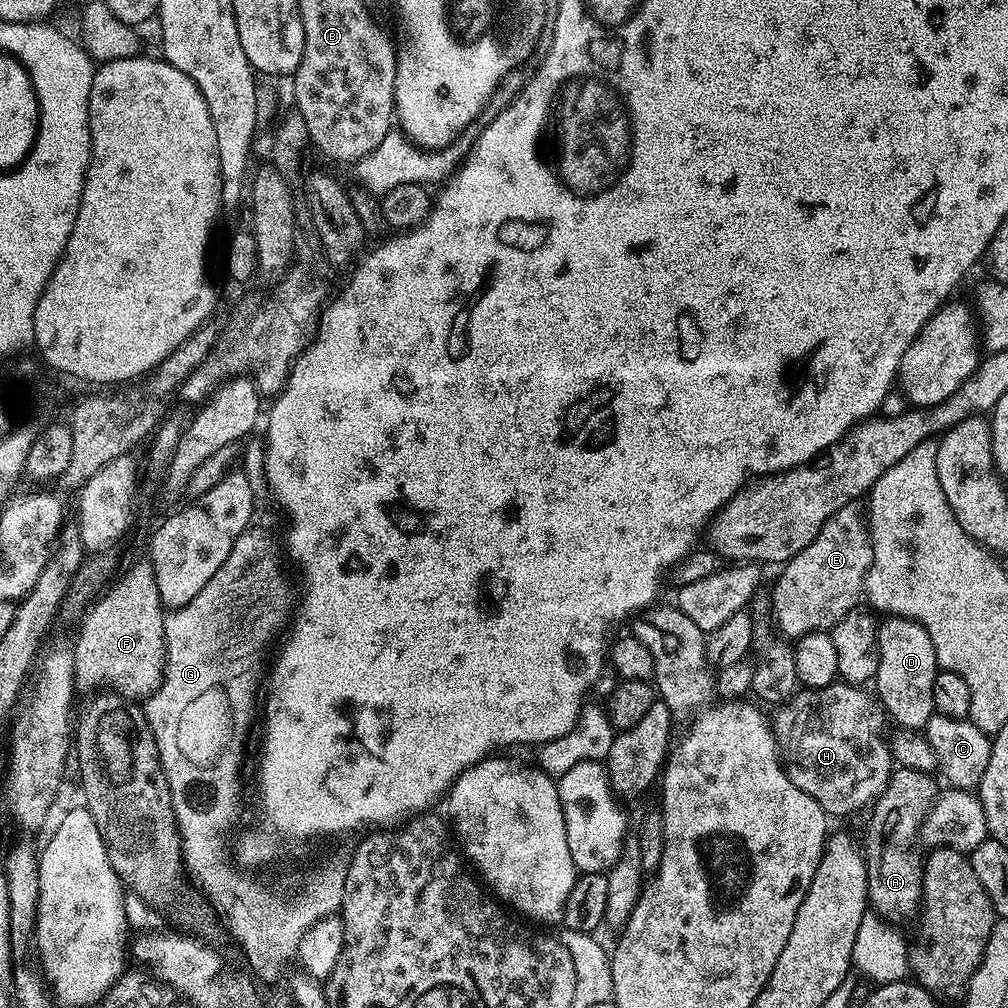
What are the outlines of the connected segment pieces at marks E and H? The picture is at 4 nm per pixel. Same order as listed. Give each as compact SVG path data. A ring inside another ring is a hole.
M852 501L835 511L810 546L785 563L772 594L772 608L779 628L797 640L806 633L829 631L863 597L865 575L873 562L872 535L865 509Z
M834 682L825 688L804 688L797 691L791 700L779 705L775 709L776 717L773 715L770 720L772 736L790 782L794 782L798 790L810 794L810 798L814 798L832 818L848 816L858 811L868 799L869 803L879 796L894 771L889 741L885 734L883 736L885 717L881 705L864 691L863 687L843 682Z

